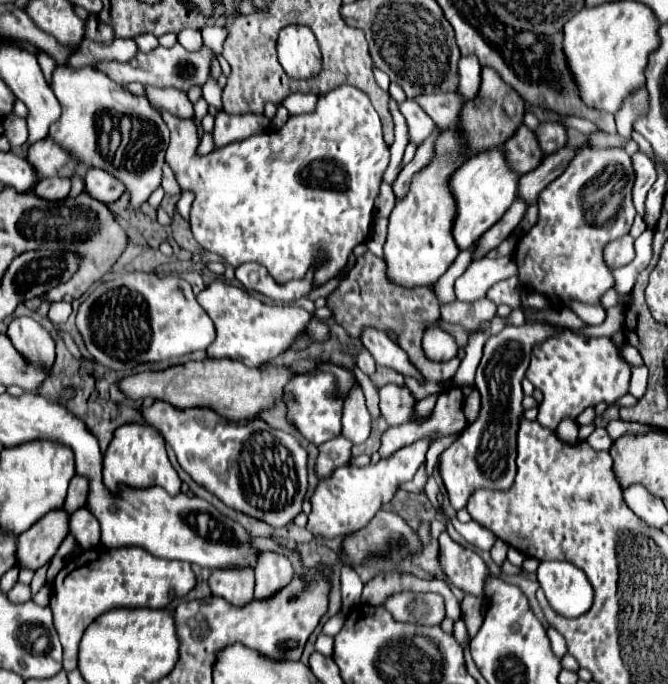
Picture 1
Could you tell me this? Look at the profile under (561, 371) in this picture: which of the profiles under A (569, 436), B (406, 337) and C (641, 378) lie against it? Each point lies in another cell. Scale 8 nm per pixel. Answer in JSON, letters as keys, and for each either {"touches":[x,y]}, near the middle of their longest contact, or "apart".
{"A":{"touches":[563,419]},"B":"apart","C":{"touches":[629,378]}}

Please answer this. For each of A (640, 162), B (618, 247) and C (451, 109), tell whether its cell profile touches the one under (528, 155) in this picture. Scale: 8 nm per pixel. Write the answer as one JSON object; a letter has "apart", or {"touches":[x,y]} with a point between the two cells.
{"A":"apart","B":"apart","C":"apart"}

